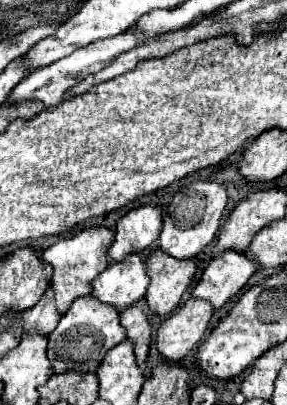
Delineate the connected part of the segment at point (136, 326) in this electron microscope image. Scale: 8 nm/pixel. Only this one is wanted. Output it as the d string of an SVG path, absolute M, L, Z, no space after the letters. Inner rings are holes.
M128 307L128 311L120 313L122 317L122 327L126 329L126 337L134 343L134 355L136 363L142 367L148 359L148 349L152 341L152 327L148 323L148 315L142 309Z

